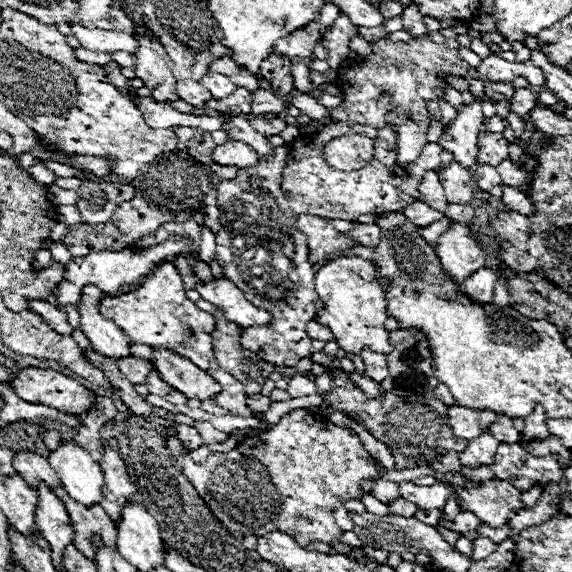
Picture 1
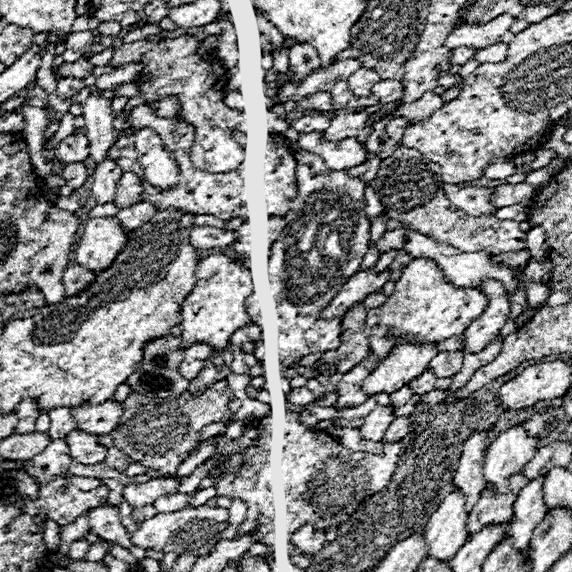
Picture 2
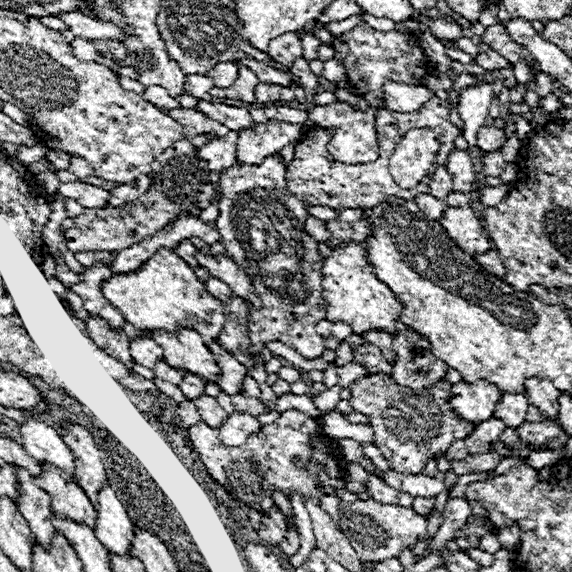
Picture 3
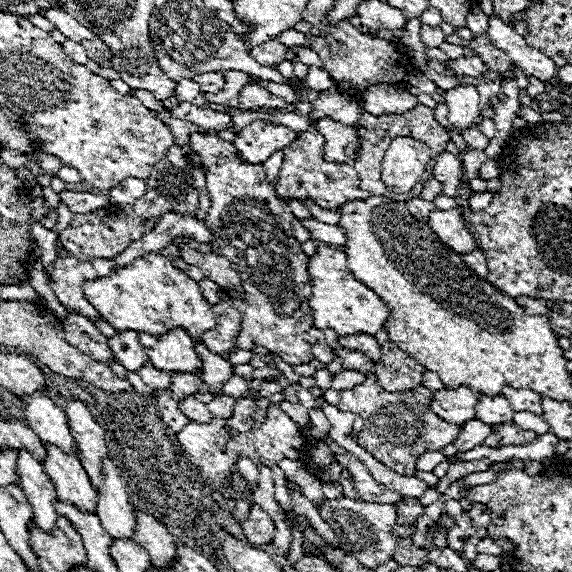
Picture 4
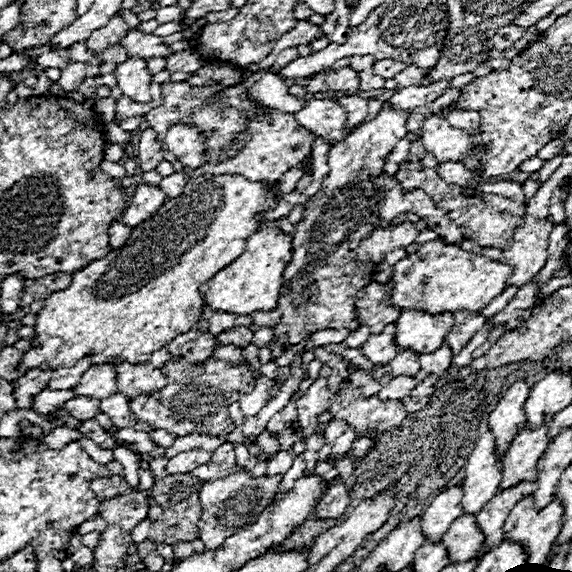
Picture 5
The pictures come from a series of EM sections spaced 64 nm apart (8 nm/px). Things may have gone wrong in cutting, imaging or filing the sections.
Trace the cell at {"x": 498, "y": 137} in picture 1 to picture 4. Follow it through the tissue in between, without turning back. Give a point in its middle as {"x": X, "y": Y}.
{"x": 473, "y": 137}

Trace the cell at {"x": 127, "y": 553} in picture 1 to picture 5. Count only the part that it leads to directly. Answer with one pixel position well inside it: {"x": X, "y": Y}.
{"x": 481, "y": 471}

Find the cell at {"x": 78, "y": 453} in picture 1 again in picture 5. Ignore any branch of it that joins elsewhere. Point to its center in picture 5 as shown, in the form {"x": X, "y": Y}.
{"x": 555, "y": 391}

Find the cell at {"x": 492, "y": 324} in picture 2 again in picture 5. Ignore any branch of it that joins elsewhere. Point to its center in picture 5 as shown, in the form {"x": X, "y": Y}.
{"x": 527, "y": 255}

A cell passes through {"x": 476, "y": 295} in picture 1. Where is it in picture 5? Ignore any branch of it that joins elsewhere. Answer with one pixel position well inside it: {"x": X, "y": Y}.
{"x": 118, "y": 234}

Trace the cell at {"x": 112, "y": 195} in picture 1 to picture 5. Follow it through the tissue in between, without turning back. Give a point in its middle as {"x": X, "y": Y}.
{"x": 455, "y": 173}

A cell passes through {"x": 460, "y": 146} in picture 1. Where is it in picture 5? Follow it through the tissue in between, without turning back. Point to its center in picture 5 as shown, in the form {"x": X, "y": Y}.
{"x": 132, "y": 79}

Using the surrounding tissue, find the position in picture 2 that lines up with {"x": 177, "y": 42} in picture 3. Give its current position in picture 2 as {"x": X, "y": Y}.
{"x": 409, "y": 46}

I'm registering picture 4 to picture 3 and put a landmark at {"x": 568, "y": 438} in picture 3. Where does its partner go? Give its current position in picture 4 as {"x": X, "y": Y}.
{"x": 557, "y": 444}

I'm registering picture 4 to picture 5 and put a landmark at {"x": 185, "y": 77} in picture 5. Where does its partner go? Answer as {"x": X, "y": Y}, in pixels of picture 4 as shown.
{"x": 410, "y": 97}

